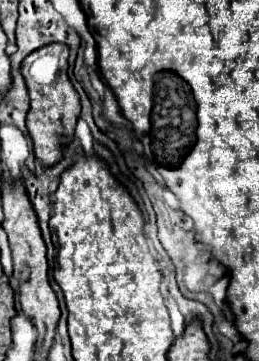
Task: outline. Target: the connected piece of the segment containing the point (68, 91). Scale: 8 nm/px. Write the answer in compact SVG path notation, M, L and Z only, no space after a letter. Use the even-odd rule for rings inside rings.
M54 42L54 44L46 44L46 46L30 52L22 64L22 76L26 78L26 86L28 86L28 94L30 94L30 110L26 116L26 126L28 126L32 144L34 144L34 154L36 154L36 160L40 166L52 166L62 158L62 146L68 142L70 136L74 136L76 120L80 116L78 92L74 90L74 86L68 78L68 46ZM46 54L60 58L60 70L50 84L38 84L38 82L30 80L28 70L34 60L38 60L40 56L46 56Z

